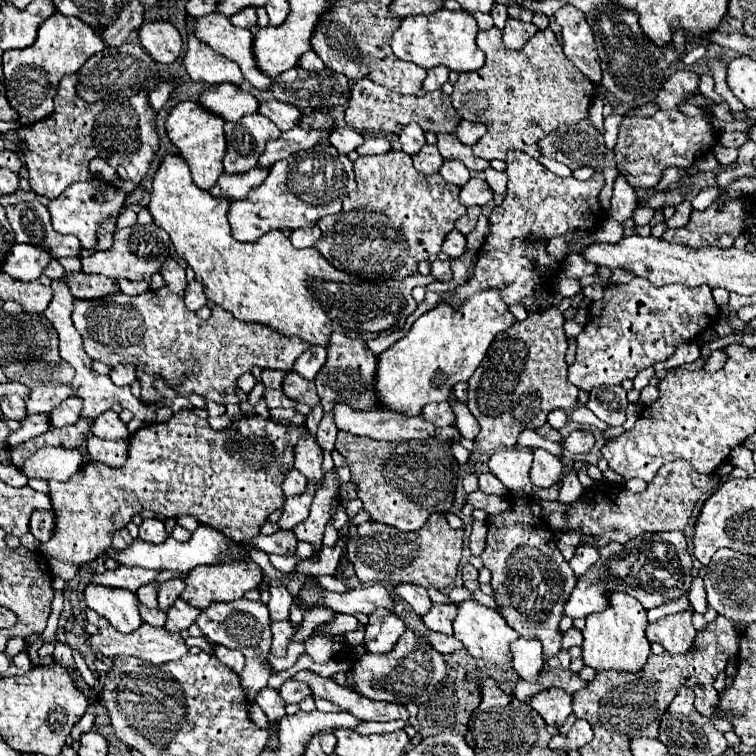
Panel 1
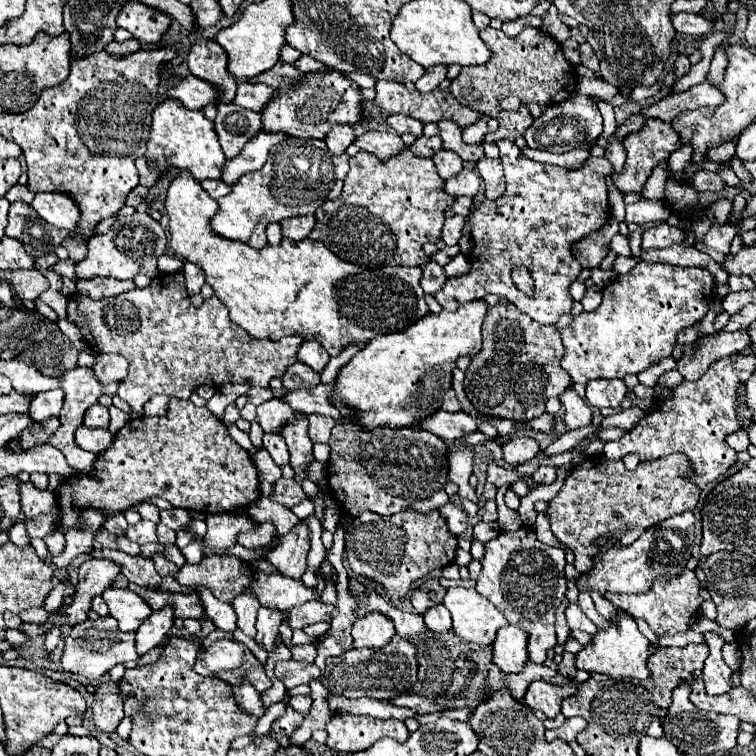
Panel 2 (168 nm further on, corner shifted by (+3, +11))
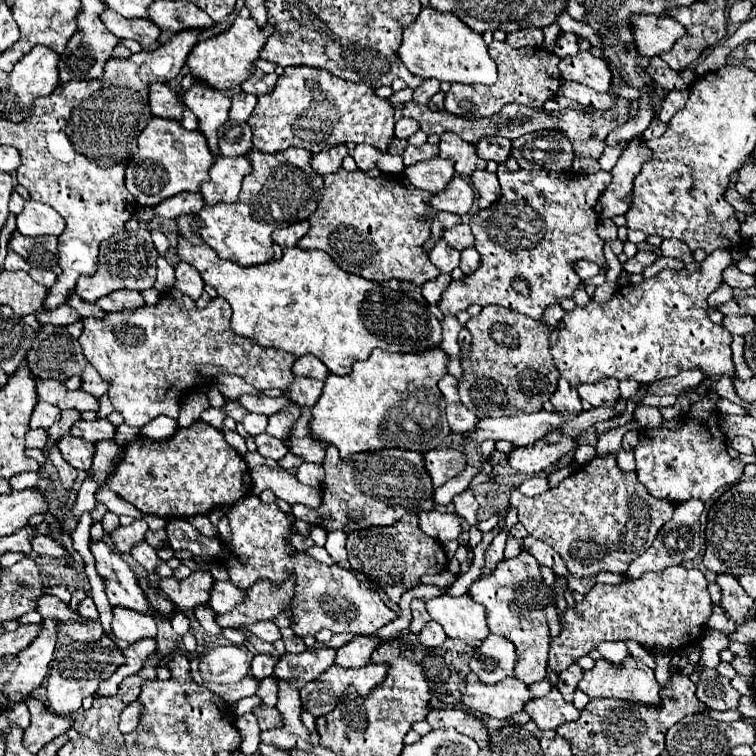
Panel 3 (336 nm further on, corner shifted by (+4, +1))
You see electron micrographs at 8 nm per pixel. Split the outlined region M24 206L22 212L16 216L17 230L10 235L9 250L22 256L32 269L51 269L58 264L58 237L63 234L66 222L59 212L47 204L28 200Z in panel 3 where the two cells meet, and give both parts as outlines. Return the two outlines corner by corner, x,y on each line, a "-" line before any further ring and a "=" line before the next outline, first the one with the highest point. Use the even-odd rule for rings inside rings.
33,200
26,201
22,212
16,216
17,230
25,236
45,236
63,234
66,222
63,216
47,204
=
15,230
8,243
9,250
22,256
32,269
51,269
58,264
58,237
55,235
32,237

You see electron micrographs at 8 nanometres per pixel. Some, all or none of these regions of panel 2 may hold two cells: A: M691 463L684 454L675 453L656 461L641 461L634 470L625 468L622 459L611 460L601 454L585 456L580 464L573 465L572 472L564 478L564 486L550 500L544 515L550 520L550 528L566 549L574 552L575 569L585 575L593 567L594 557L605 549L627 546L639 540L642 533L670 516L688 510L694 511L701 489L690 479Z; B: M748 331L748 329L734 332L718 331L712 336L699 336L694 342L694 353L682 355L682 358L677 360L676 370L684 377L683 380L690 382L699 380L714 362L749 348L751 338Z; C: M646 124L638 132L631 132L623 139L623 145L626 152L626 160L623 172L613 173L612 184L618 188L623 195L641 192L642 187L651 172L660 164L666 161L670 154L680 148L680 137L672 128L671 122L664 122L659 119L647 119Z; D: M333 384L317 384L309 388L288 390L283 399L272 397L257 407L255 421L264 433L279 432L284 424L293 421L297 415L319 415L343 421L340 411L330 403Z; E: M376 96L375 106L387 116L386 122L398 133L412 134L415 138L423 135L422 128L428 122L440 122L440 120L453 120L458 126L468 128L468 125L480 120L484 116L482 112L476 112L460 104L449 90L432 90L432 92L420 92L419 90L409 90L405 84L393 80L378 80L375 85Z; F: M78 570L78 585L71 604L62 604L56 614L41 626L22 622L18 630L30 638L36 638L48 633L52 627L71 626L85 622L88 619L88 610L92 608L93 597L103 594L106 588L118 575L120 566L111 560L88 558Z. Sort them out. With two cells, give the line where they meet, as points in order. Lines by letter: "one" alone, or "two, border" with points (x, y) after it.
A: one
B: one
C: one
D: two, border (283, 398), (292, 407), (301, 414)
E: two, border (386, 115), (396, 112), (406, 113), (417, 119), (422, 125)
F: one

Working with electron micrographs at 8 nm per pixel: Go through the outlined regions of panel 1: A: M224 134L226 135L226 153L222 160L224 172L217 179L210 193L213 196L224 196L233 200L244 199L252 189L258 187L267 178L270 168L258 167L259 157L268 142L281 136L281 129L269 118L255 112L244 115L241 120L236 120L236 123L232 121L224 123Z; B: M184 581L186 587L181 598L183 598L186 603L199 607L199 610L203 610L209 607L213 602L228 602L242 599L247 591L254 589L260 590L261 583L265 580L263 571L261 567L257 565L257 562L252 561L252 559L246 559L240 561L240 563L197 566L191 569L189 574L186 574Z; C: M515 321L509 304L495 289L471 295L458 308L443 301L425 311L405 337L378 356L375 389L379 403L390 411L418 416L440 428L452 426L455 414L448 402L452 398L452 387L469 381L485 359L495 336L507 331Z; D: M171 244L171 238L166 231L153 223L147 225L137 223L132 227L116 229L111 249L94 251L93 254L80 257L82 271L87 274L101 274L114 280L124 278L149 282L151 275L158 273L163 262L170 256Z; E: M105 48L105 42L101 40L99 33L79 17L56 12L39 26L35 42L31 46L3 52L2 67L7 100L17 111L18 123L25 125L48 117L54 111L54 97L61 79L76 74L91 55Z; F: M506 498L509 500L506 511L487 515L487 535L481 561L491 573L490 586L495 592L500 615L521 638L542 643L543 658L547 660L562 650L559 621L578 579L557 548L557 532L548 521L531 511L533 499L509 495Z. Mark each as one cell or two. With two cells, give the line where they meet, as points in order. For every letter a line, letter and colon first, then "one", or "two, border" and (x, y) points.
A: two, border (257, 166), (241, 173), (224, 172)
B: one
C: two, border (447, 402), (431, 401), (418, 415)
D: one
E: one
F: one

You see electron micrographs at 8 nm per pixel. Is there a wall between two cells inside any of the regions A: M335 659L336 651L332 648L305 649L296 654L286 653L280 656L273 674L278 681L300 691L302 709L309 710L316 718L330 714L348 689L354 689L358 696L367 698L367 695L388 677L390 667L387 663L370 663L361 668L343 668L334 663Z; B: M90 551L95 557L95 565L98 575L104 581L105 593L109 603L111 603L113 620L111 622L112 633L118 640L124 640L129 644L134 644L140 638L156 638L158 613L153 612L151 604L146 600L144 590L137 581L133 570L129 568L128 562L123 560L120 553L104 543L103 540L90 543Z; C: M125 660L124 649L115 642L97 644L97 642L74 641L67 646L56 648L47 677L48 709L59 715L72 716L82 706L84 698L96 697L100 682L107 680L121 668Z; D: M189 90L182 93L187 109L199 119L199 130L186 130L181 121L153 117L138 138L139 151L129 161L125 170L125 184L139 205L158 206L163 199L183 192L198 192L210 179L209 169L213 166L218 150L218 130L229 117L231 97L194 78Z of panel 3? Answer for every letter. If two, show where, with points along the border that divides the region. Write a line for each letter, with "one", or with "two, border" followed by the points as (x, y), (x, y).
A: two, border (334, 663), (314, 680), (309, 681), (300, 691)
B: two, border (113, 607), (120, 605), (140, 613), (149, 613), (155, 617)
C: one
D: two, border (199, 130), (206, 139), (207, 147), (215, 157)

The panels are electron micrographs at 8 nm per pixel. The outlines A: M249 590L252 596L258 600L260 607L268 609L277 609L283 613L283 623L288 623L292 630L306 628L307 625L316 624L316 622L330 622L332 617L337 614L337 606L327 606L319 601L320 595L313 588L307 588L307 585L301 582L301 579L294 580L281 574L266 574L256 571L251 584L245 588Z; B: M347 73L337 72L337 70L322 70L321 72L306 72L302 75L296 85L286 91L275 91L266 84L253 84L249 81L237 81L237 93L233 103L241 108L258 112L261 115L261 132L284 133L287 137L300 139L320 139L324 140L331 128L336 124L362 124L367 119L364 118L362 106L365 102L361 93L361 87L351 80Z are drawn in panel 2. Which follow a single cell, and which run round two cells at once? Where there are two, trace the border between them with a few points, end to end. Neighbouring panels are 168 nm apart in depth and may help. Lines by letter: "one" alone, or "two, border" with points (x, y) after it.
A: two, border (318, 600), (310, 599), (298, 606), (290, 607), (283, 613)
B: two, border (275, 91), (274, 97), (259, 113)

